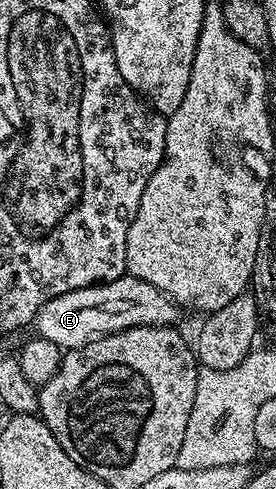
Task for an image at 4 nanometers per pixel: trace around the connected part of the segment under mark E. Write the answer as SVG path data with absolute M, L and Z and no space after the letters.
M125 274L116 280L108 280L106 284L91 284L88 288L69 290L65 294L57 294L45 306L41 306L39 313L35 315L34 331L43 336L49 342L53 342L61 349L80 348L91 340L98 340L101 336L107 336L111 332L120 332L126 328L137 326L171 326L176 323L181 312L180 305L167 296L157 286L149 286L149 282L139 280L136 276Z

